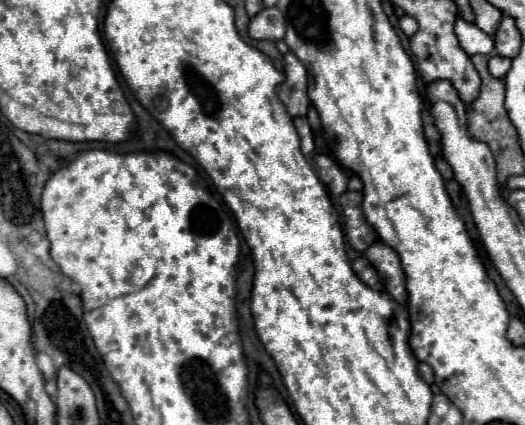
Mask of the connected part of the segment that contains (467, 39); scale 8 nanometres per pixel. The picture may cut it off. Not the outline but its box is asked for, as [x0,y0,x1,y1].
[455,17,493,55]

